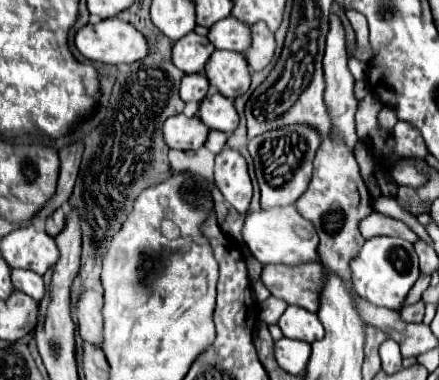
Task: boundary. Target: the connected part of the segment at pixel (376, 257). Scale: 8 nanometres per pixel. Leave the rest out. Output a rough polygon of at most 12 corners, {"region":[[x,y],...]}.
{"region":[[371,237],[351,259],[355,293],[401,307],[419,277],[413,245]]}

